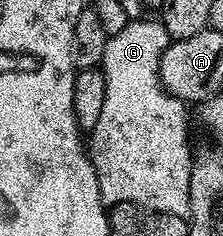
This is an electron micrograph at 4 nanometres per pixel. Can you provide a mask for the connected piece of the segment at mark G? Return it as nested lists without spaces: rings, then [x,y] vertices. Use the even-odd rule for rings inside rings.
[[[142,17],[126,24],[110,34],[107,49],[103,49],[99,66],[105,74],[107,93],[103,113],[99,113],[99,121],[95,121],[87,139],[89,157],[99,177],[99,193],[106,205],[133,203],[149,211],[185,217],[191,205],[191,169],[195,158],[194,152],[189,152],[187,105],[166,91],[159,77],[161,54],[168,49],[171,40],[167,29],[156,18]]]

